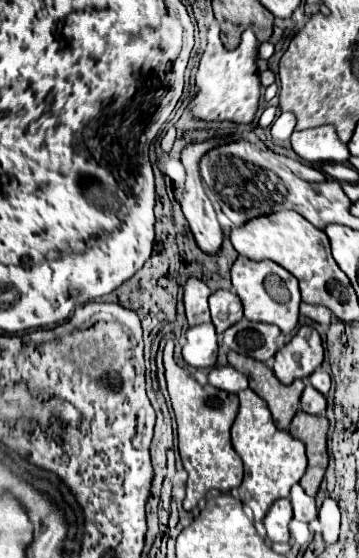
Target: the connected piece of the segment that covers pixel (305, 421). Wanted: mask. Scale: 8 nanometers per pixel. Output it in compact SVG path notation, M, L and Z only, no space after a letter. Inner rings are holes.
M300 410L288 428L288 432L294 438L302 440L306 446L308 468L300 480L300 486L304 488L304 492L308 492L308 496L316 496L328 466L328 450L326 450L328 426L330 422L326 416L312 416Z

